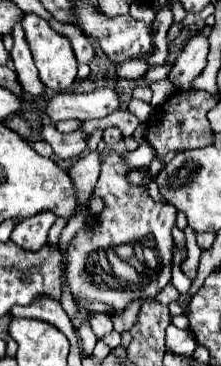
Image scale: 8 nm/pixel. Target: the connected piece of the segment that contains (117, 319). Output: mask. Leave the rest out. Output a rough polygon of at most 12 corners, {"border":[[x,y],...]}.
{"border":[[134,300],[120,316],[112,316],[114,330],[130,331],[144,300]]}

